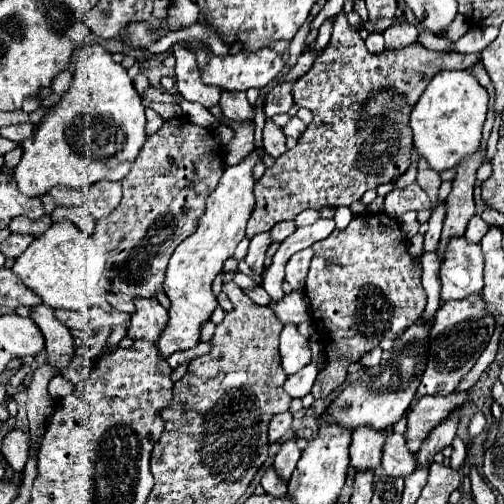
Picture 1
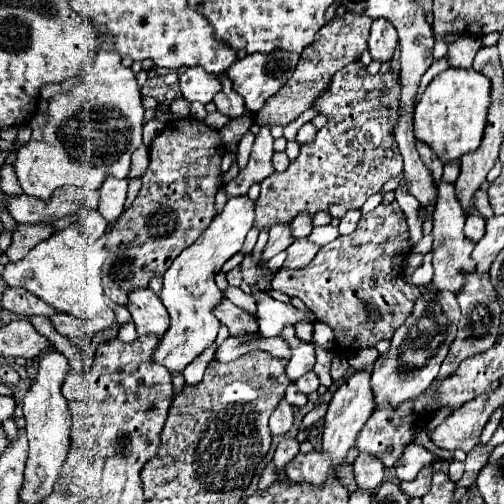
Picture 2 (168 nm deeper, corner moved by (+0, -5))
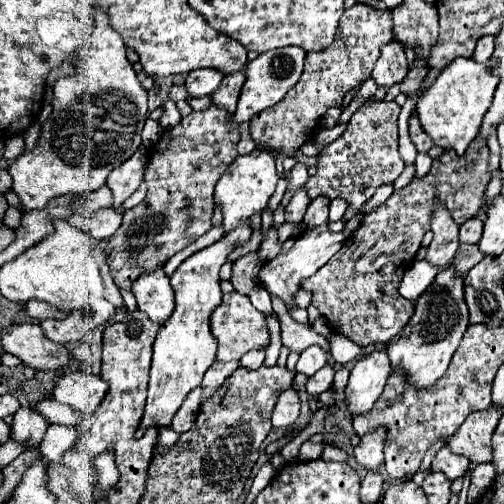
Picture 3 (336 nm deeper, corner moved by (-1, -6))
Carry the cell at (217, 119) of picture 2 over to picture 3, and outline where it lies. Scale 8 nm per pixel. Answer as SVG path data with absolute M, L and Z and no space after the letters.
M287 46L287 48L277 48L277 50L263 52L253 62L249 62L245 66L247 80L243 84L243 90L241 90L239 104L237 104L237 110L235 110L233 120L235 122L247 122L257 112L261 112L265 108L271 108L279 100L283 100L283 96L299 82L301 72L303 72L303 60L305 60L305 50L303 48Z

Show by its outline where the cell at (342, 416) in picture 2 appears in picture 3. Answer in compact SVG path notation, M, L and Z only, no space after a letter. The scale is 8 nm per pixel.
M375 348L351 370L349 384L345 388L347 408L351 414L365 414L377 402L377 396L383 392L387 378L391 374L391 360L387 360L385 348Z

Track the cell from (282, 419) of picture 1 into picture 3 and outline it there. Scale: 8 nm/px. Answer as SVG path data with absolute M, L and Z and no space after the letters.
M287 388L281 392L277 404L275 404L275 410L273 410L273 426L281 428L281 426L291 426L297 416L301 412L301 400L299 400L299 394L295 388Z

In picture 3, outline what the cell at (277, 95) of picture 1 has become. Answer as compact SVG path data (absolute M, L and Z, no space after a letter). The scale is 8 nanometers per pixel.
M365 4L347 8L339 20L339 30L333 44L307 54L305 72L299 84L287 92L287 100L267 112L259 112L259 116L251 120L251 136L257 146L283 152L283 156L295 156L297 148L301 148L311 138L311 132L319 128L323 114L333 106L341 106L347 92L371 78L371 70L381 56L381 46L391 40L393 32L389 10L377 10Z

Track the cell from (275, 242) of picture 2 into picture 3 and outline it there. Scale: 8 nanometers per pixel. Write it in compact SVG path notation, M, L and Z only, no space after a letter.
M299 186L297 192L293 194L291 202L287 204L285 220L287 220L287 222L295 222L295 224L299 224L299 222L303 220L303 216L305 216L305 210L307 210L309 202L311 202L311 198L307 196L307 188L305 188L305 186Z

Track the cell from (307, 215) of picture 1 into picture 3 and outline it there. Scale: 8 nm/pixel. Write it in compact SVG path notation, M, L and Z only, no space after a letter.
M331 200L331 206L329 206L329 220L335 222L335 220L341 220L343 214L347 210L347 204L345 200Z

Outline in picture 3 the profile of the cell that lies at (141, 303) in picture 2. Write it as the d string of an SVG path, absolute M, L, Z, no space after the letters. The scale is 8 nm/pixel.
M163 266L139 276L131 290L137 298L137 308L145 312L153 322L165 322L171 316L175 294Z

